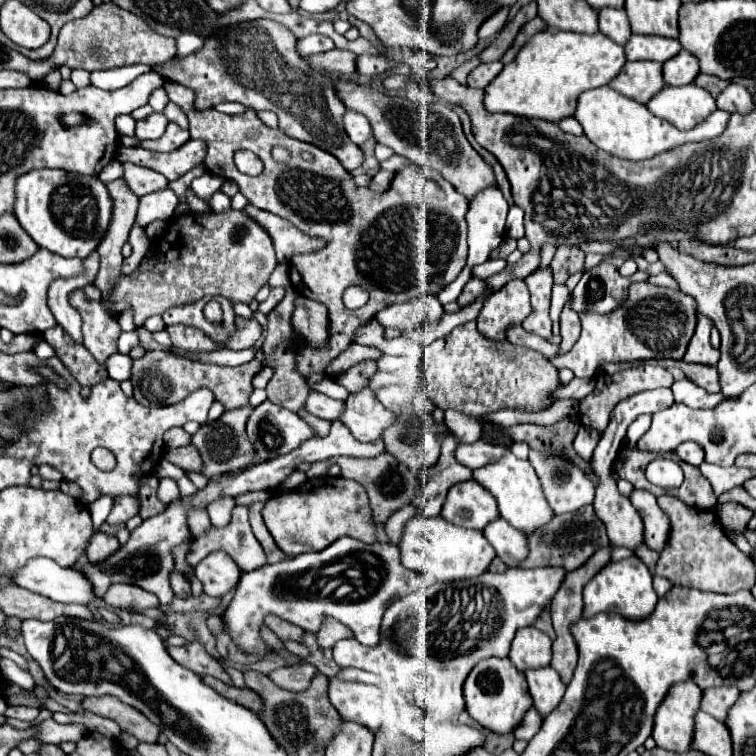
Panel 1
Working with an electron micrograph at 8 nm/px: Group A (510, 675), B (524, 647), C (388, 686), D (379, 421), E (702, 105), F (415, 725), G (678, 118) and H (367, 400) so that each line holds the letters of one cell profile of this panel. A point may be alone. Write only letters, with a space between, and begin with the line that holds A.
A
B
C F
D H
E G

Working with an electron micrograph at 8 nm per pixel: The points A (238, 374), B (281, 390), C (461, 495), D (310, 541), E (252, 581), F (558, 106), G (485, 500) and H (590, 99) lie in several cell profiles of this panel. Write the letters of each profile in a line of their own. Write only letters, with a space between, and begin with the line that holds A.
A
B
C G
D
E
F
H

